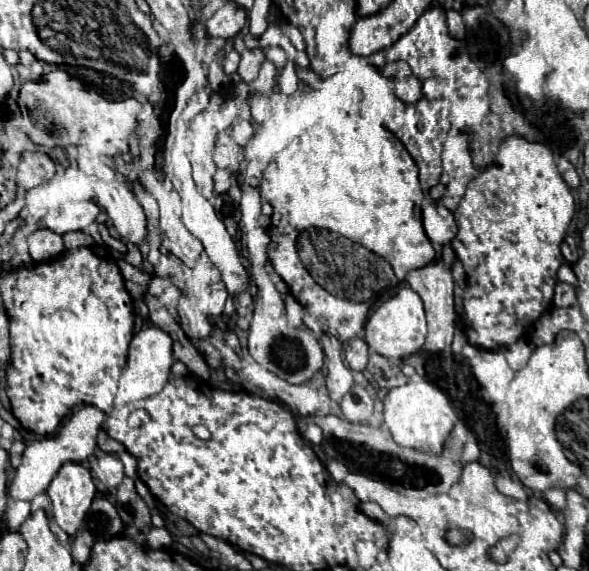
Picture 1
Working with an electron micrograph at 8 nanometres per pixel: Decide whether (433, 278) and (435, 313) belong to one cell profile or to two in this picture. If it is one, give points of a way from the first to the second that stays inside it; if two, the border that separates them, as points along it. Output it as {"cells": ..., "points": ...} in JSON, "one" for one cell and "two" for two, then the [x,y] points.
{"cells":"one","points":[[433,297]]}

